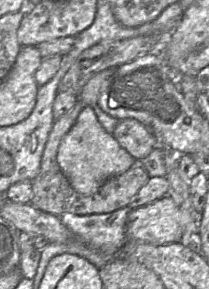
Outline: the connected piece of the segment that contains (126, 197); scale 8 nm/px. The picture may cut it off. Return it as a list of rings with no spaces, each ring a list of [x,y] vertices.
[[[78,100],[71,110],[55,120],[43,150],[40,170],[32,181],[32,199],[30,203],[37,209],[56,216],[61,216],[64,213],[76,215],[104,214],[128,206],[131,199],[150,178],[143,162],[135,159],[127,171],[110,177],[94,194],[82,195],[74,190],[57,163],[57,151],[62,138],[74,125],[83,107],[84,104]]]

